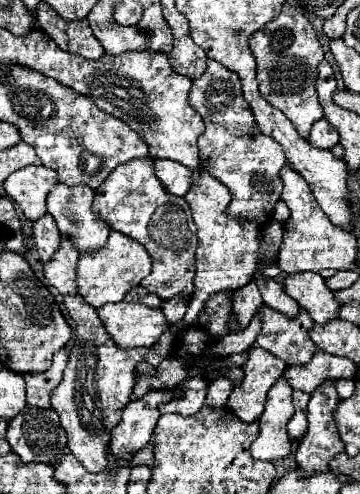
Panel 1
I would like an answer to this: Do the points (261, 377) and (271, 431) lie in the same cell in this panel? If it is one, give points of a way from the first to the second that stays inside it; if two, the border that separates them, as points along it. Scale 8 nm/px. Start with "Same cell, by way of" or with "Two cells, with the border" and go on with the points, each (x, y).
Two cells, with the border (257, 422), (263, 413), (269, 388), (280, 377), (284, 377)

